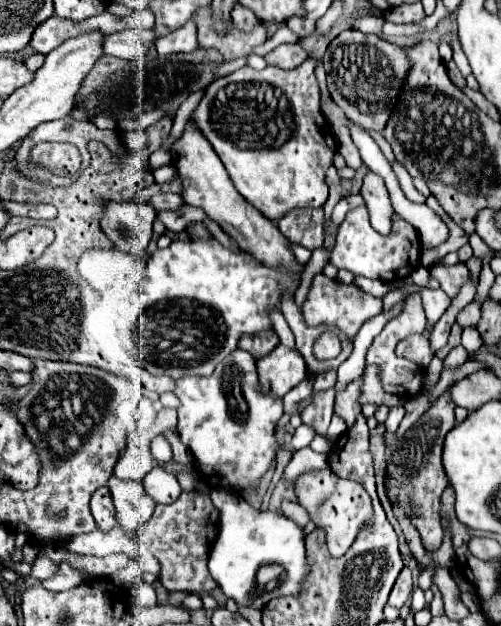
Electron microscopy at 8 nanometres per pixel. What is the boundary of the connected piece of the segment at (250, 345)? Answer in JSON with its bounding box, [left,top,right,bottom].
[238,330,280,360]

